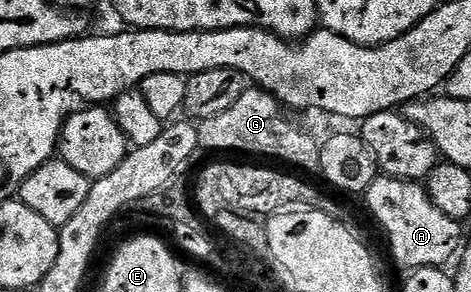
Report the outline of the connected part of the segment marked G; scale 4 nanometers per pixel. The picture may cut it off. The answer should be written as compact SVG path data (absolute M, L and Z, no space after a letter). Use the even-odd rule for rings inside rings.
M243 90L242 96L231 107L197 124L199 148L203 152L247 151L250 155L267 155L270 159L283 159L294 167L317 172L320 168L320 143L306 129L289 123L285 114L287 112L269 91Z

